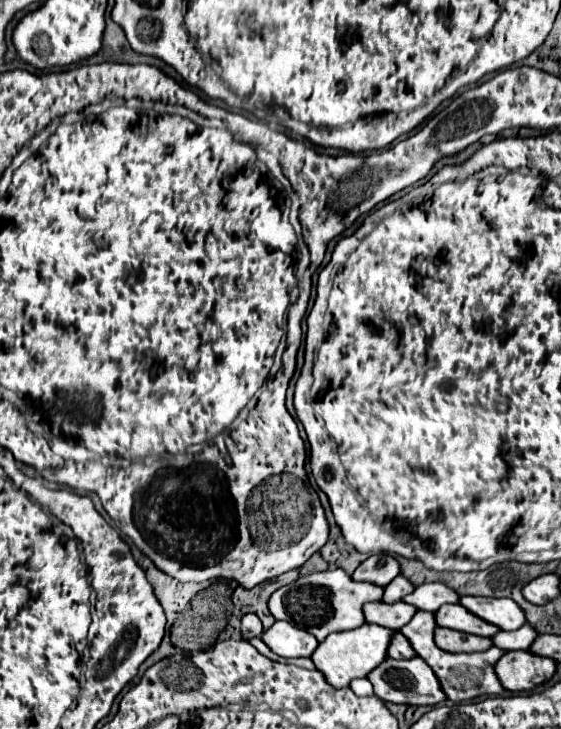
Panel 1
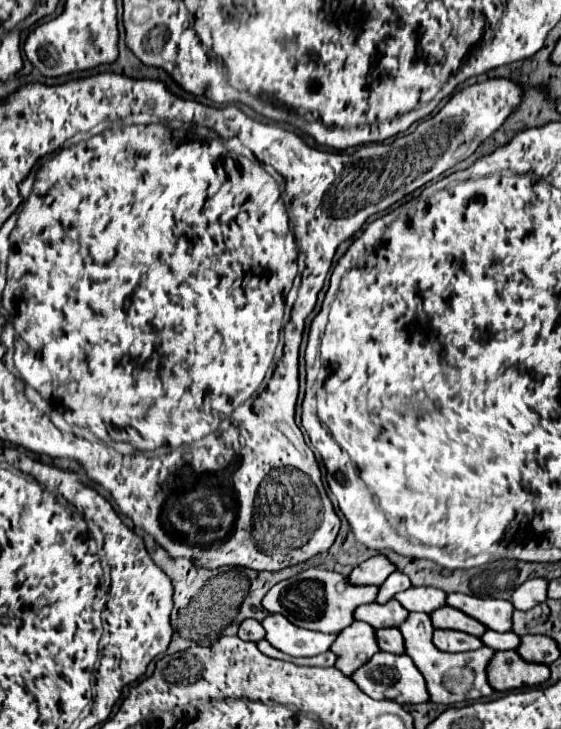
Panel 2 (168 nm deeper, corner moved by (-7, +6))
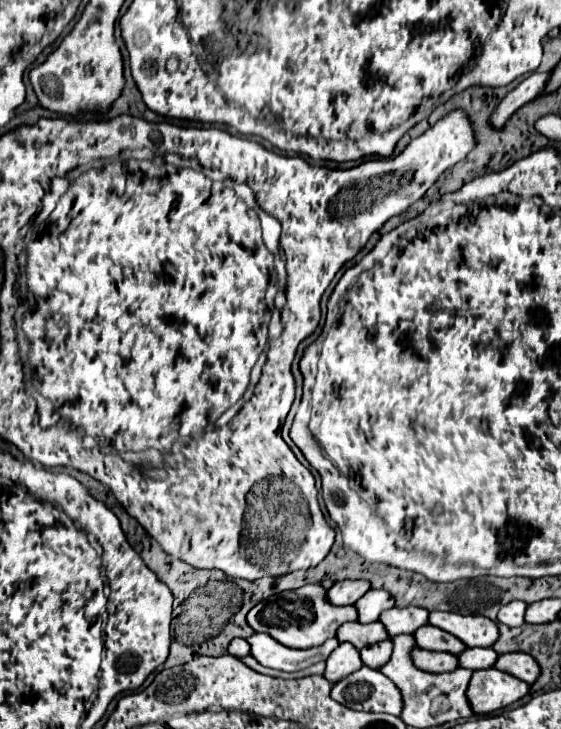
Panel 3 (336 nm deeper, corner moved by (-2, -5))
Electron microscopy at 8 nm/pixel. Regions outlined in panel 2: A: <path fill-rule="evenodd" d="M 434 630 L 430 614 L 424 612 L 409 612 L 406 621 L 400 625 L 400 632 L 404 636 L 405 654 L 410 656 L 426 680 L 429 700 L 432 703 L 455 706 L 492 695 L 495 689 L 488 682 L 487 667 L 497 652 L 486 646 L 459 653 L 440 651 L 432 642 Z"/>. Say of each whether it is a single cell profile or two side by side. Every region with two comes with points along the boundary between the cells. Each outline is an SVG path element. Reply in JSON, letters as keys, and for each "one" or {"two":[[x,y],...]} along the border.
{"A":"one"}

